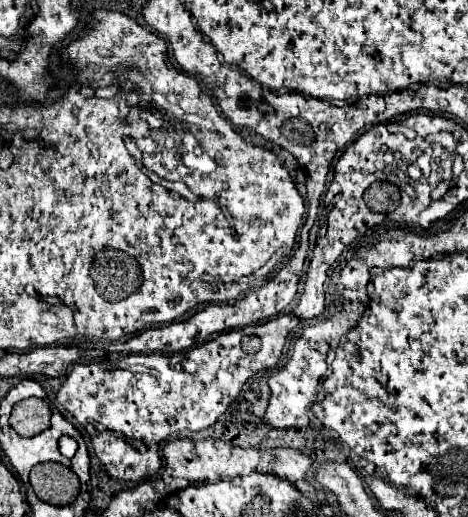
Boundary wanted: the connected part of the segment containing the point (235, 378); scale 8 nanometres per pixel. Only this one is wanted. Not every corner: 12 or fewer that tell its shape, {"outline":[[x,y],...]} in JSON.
{"outline":[[282,317],[170,357],[74,363],[56,401],[112,479],[160,471],[160,441],[210,427],[276,365]]}

